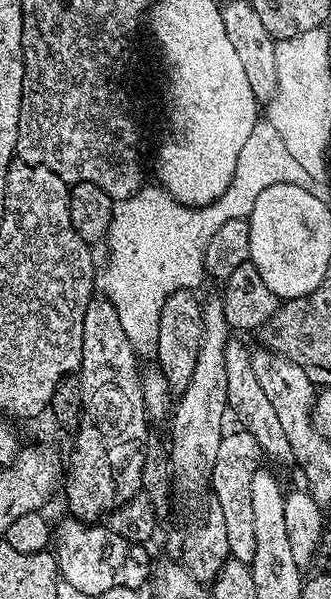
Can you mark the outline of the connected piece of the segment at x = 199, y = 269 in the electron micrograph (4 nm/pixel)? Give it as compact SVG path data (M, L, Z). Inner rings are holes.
M261 118L253 126L249 138L245 138L245 146L241 146L241 155L237 158L237 170L233 174L233 182L229 182L229 190L221 194L219 200L214 200L203 208L190 208L177 202L164 188L144 186L135 195L118 201L113 210L113 218L109 222L109 234L105 241L107 247L107 264L100 267L96 273L96 289L100 295L113 302L113 310L117 310L117 318L121 318L121 326L133 346L135 355L140 358L154 357L157 350L157 326L161 322L161 308L173 294L190 292L198 289L198 284L205 280L203 259L209 241L213 234L225 226L230 220L247 220L253 206L269 186L292 184L308 187L312 183L309 174L289 154L281 134L277 134L273 122Z

